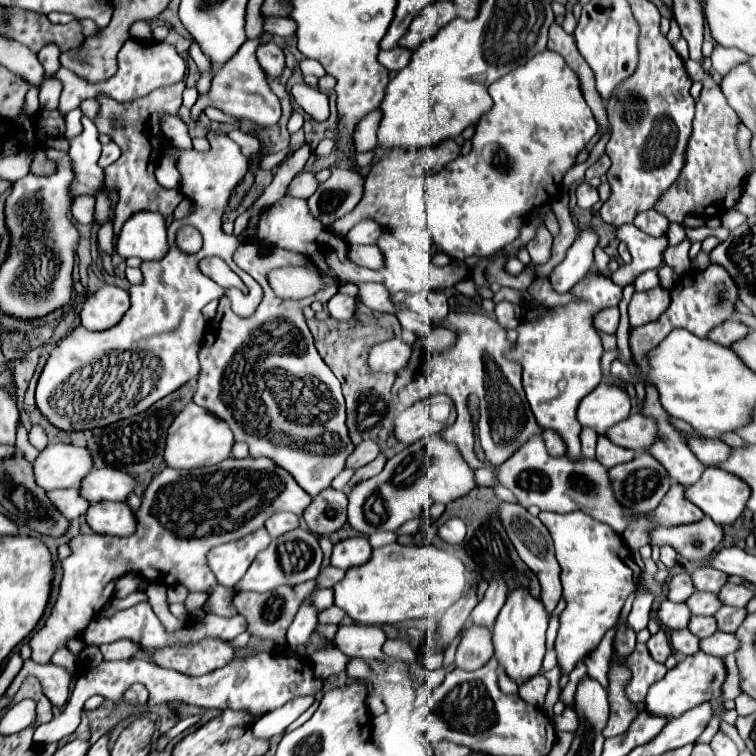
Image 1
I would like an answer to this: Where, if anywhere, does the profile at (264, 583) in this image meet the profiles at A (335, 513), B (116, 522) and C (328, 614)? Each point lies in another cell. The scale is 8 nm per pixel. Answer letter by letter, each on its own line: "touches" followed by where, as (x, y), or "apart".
A: touches (312, 532)
B: apart
C: apart

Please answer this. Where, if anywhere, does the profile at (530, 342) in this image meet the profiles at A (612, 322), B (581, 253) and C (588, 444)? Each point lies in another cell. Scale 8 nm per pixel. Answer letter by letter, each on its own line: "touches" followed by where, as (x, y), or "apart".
A: touches (599, 311)
B: touches (581, 279)
C: touches (579, 441)

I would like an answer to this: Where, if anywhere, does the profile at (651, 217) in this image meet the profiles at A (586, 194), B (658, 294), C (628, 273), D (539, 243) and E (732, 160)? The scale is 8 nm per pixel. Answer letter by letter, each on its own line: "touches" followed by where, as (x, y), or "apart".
A: apart
B: apart
C: touches (646, 232)
D: apart
E: touches (662, 214)

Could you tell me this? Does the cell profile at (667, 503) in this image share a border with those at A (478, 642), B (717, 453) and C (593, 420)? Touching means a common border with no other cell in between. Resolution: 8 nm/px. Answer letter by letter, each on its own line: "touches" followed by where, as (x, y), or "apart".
A: apart
B: apart
C: apart

